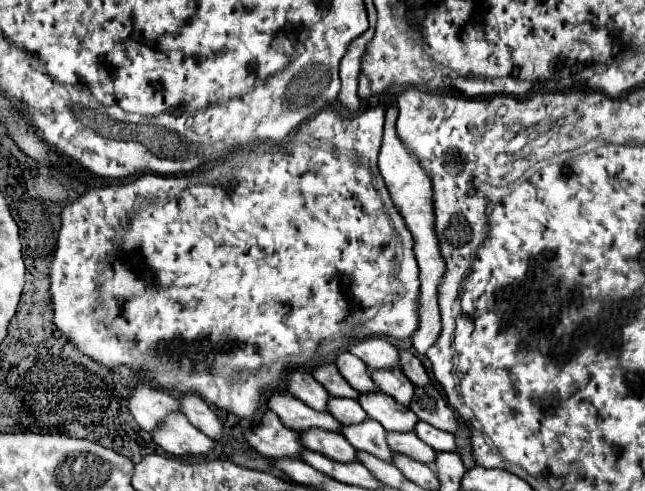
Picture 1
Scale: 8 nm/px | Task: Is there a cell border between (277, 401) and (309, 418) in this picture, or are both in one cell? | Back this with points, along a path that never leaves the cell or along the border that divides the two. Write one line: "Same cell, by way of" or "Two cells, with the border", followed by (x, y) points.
Same cell, by way of (309, 417)

